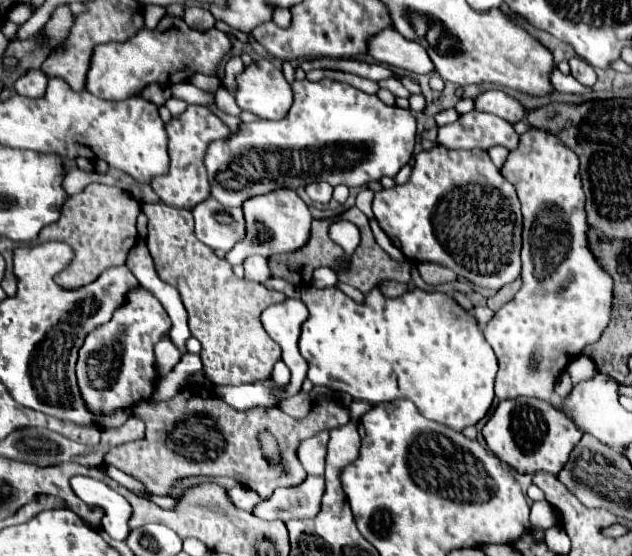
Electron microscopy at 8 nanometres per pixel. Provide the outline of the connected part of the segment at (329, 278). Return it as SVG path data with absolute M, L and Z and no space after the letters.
M321 267L314 271L312 285L317 288L334 286L338 282L336 273L328 267Z

